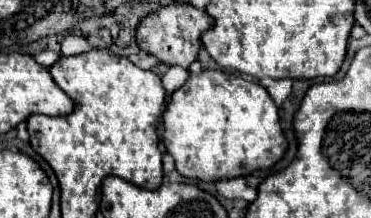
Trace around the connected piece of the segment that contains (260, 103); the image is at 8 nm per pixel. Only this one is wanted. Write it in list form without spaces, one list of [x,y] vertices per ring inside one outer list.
[[[224,70],[190,74],[186,84],[172,94],[162,124],[162,140],[176,162],[176,170],[186,178],[206,182],[270,168],[288,148],[280,128],[278,106],[268,90],[256,80],[246,80]]]

